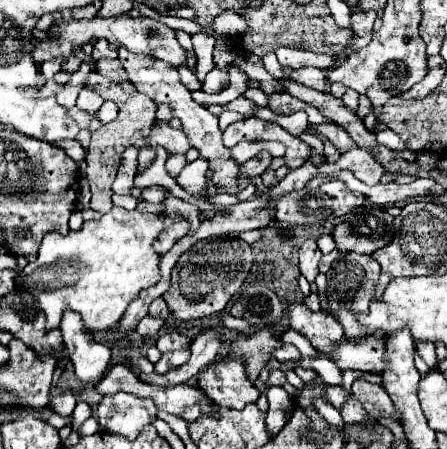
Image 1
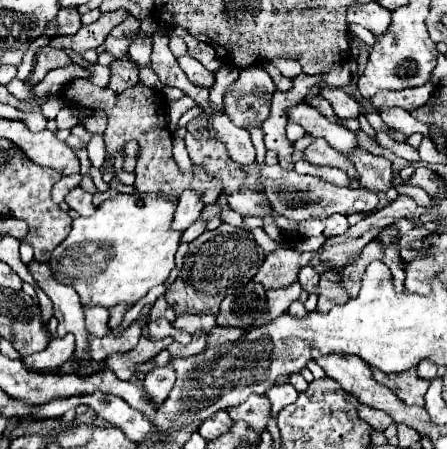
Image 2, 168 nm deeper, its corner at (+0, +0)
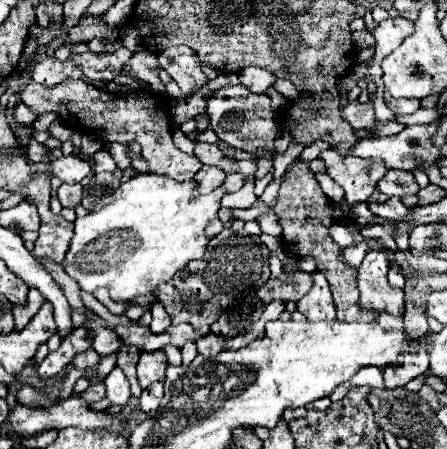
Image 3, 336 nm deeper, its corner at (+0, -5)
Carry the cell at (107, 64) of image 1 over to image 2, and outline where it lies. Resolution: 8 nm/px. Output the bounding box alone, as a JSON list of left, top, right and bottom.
[110,61,138,91]

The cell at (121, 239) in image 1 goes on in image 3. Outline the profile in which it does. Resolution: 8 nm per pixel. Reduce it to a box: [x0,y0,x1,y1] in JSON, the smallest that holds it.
[62,174,224,302]

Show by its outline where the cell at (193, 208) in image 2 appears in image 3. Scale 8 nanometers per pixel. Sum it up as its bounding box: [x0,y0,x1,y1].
[194,166,226,198]

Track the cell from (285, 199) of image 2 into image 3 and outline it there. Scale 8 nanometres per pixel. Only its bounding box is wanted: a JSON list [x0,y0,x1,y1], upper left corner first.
[370,196,410,220]

